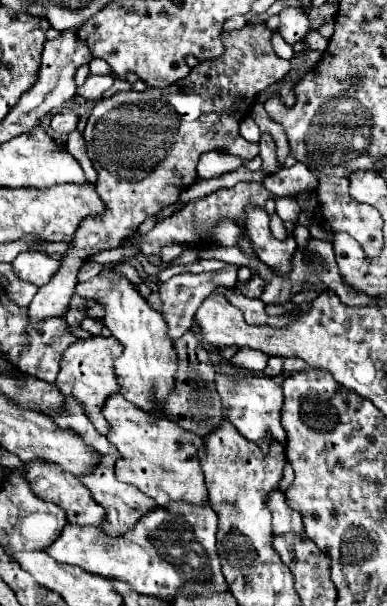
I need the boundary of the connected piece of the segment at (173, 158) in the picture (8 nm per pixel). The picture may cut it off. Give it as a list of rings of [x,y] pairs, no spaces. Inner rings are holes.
[[[265,24],[229,30],[223,32],[221,38],[225,42],[225,54],[201,62],[183,82],[175,82],[163,90],[117,92],[95,104],[83,138],[87,156],[97,170],[95,188],[105,202],[105,210],[87,216],[79,224],[59,270],[39,288],[29,306],[31,322],[63,316],[83,264],[103,250],[119,248],[147,216],[177,202],[181,188],[195,182],[201,154],[221,152],[243,160],[253,160],[259,154],[257,144],[241,138],[239,122],[251,112],[253,102],[265,88],[289,74],[291,62],[275,54],[271,30]],[[139,168],[143,168],[143,172],[139,172]]]

